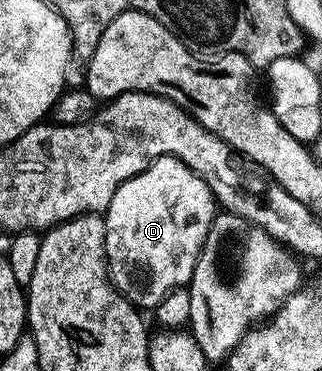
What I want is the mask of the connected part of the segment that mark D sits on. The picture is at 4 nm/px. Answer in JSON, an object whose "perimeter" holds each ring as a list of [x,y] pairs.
{"perimeter":[[[171,155],[149,160],[146,169],[129,181],[122,182],[118,191],[114,191],[114,199],[110,199],[103,214],[102,257],[106,262],[106,273],[111,284],[141,310],[155,310],[170,290],[187,286],[191,282],[198,255],[217,212],[216,198],[195,169]]]}

